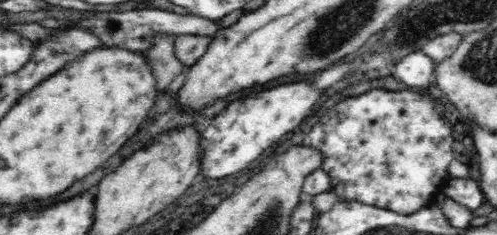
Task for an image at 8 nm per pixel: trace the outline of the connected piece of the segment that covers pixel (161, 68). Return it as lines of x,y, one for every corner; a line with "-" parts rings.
156,34
152,47
148,51
148,64
158,81
158,89
166,89
174,77
183,73
185,67
176,58
174,50
175,36

